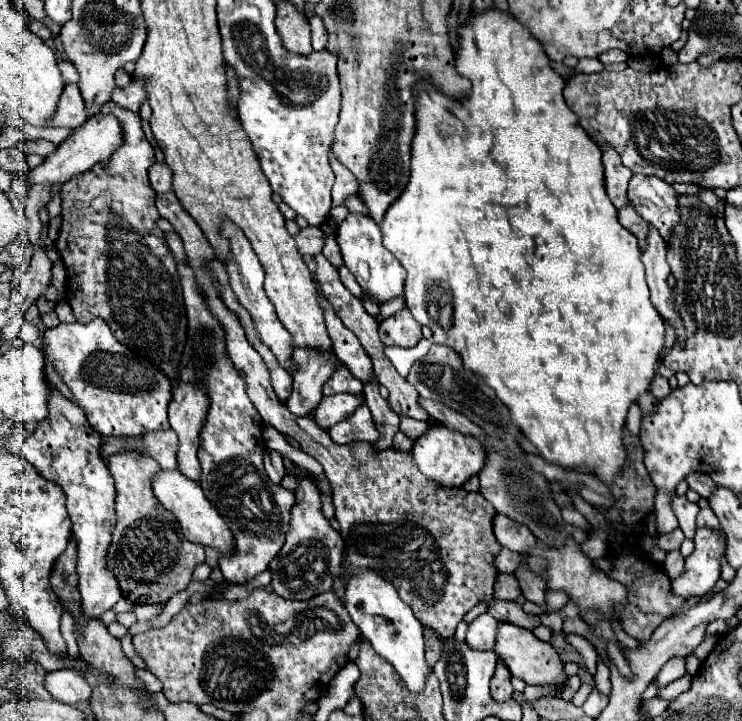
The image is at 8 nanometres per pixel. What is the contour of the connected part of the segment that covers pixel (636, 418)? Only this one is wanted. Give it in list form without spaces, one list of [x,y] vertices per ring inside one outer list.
[[[634,403],[634,405],[630,407],[628,419],[626,419],[626,425],[628,425],[628,429],[630,429],[634,435],[640,433],[640,421],[642,421],[642,411],[640,411],[638,403]]]

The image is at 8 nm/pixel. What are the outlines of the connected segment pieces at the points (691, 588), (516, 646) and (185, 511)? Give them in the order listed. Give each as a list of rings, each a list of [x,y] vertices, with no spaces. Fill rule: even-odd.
[[[698,529],[694,543],[696,549],[690,557],[686,557],[684,573],[672,579],[672,593],[682,599],[706,595],[720,579],[724,541],[710,529]]]
[[[500,623],[494,651],[508,665],[510,673],[514,677],[520,677],[524,683],[538,685],[538,687],[554,685],[556,687],[556,695],[560,695],[560,691],[566,687],[568,677],[564,675],[564,663],[562,663],[560,655],[556,653],[556,649],[550,643],[544,643],[544,641],[536,639],[532,631],[526,631],[526,629],[508,625],[508,623]]]
[[[162,469],[156,477],[154,477],[154,495],[156,499],[178,519],[182,533],[188,541],[192,543],[200,543],[204,547],[212,547],[220,553],[228,553],[230,549],[234,549],[234,535],[230,531],[230,527],[224,523],[224,519],[216,513],[216,509],[210,505],[210,501],[206,499],[206,495],[202,493],[200,485],[192,479],[188,479],[186,475],[182,475],[178,469]]]

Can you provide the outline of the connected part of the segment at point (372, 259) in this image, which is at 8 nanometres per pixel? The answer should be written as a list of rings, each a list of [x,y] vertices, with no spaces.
[[[350,213],[348,219],[338,225],[336,241],[340,245],[340,251],[342,251],[342,257],[344,257],[344,265],[352,271],[352,275],[356,277],[356,281],[360,283],[360,287],[366,293],[374,295],[382,303],[388,303],[390,299],[404,295],[406,271],[400,265],[400,261],[388,249],[384,249],[380,227],[370,217]]]

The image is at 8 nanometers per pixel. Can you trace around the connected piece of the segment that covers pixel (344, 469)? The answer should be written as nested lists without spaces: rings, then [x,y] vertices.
[[[172,191],[158,195],[156,207],[160,215],[172,223],[184,243],[188,265],[196,273],[204,303],[224,329],[228,357],[244,375],[248,385],[246,393],[256,405],[260,417],[264,423],[274,425],[280,433],[296,439],[302,451],[324,467],[332,485],[340,535],[348,551],[346,561],[352,567],[366,567],[384,575],[384,579],[392,581],[402,601],[410,605],[422,625],[432,627],[440,637],[454,635],[456,625],[476,603],[492,599],[492,585],[498,575],[494,557],[502,549],[492,531],[496,509],[480,493],[470,493],[464,487],[448,489],[424,477],[418,471],[412,453],[396,451],[392,447],[380,451],[362,441],[336,445],[314,419],[288,413],[286,405],[280,405],[270,385],[270,373],[264,361],[248,343],[240,319],[236,313],[226,309],[218,277],[206,267],[206,263],[216,259],[206,235],[184,211]]]

